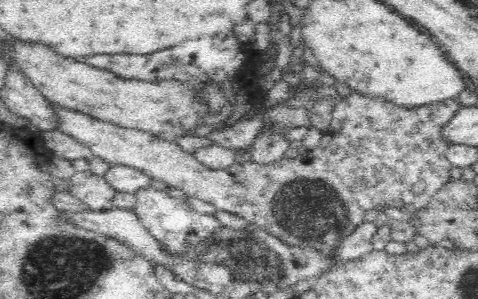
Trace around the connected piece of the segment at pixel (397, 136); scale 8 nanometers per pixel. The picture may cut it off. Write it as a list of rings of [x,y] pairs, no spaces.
[[[352,93],[348,102],[362,98],[368,100],[368,128],[338,128],[340,122],[334,122],[332,114],[331,124],[323,132],[318,147],[303,149],[294,158],[285,157],[272,164],[254,164],[250,160],[236,162],[225,169],[209,169],[196,160],[193,154],[180,149],[177,143],[162,140],[150,132],[116,126],[86,113],[62,107],[54,101],[47,100],[47,106],[55,114],[56,130],[75,138],[110,165],[131,166],[141,170],[154,180],[183,190],[192,198],[195,196],[198,200],[213,204],[217,211],[238,215],[248,224],[266,229],[285,244],[331,254],[365,222],[364,212],[378,204],[399,208],[407,216],[424,208],[438,194],[438,190],[450,181],[450,169],[453,167],[445,155],[448,146],[441,139],[441,130],[462,107],[460,99],[410,109],[395,106],[381,98]]]

